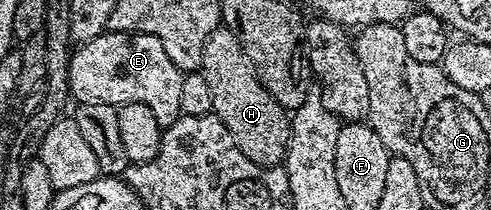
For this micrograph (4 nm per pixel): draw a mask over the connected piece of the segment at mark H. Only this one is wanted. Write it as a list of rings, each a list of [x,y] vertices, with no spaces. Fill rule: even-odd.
[[[226,28],[215,29],[206,39],[202,51],[202,63],[198,71],[206,79],[210,87],[210,95],[214,98],[212,113],[226,127],[226,131],[230,131],[238,151],[242,151],[242,155],[246,155],[246,159],[250,159],[250,163],[255,165],[279,166],[288,153],[288,140],[292,138],[290,113],[273,99],[270,91],[266,91],[266,87],[256,74],[256,68],[244,53],[240,40]]]

